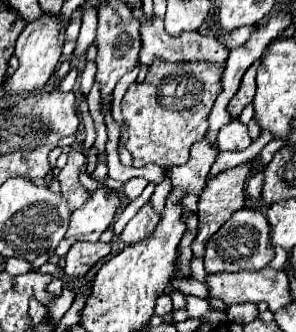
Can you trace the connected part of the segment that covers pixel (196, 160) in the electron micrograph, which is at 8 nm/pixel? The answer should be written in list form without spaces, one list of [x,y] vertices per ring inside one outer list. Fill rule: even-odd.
[[[207,140],[197,142],[195,148],[191,148],[189,162],[167,170],[173,188],[181,190],[185,196],[191,192],[199,196],[201,190],[205,188],[207,172],[211,168],[211,162],[215,160],[215,154],[219,154],[217,146],[207,146]]]

